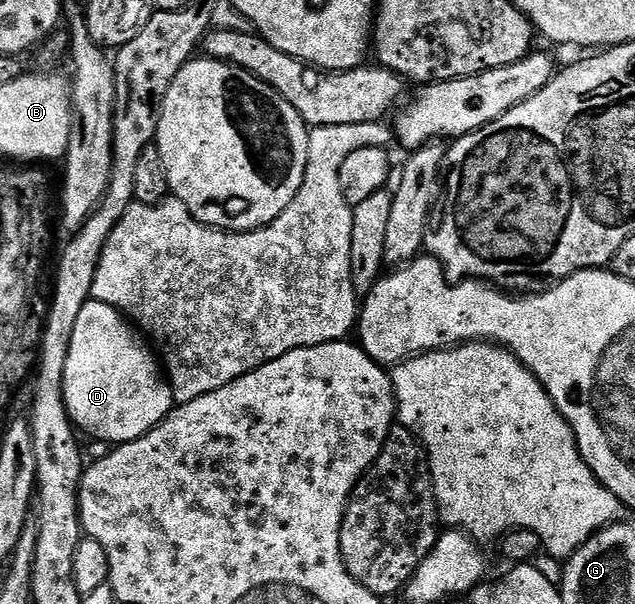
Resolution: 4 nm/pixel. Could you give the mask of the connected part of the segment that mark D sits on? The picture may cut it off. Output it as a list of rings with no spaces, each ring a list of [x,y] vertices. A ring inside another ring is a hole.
[[[90,301],[83,305],[83,309],[79,309],[75,329],[69,338],[65,366],[65,404],[69,410],[69,418],[82,432],[85,430],[89,437],[104,439],[114,445],[142,439],[159,426],[175,406],[173,391],[159,366],[158,356],[152,350],[149,352],[143,344],[137,343],[132,330],[134,328],[120,311],[106,303]]]

